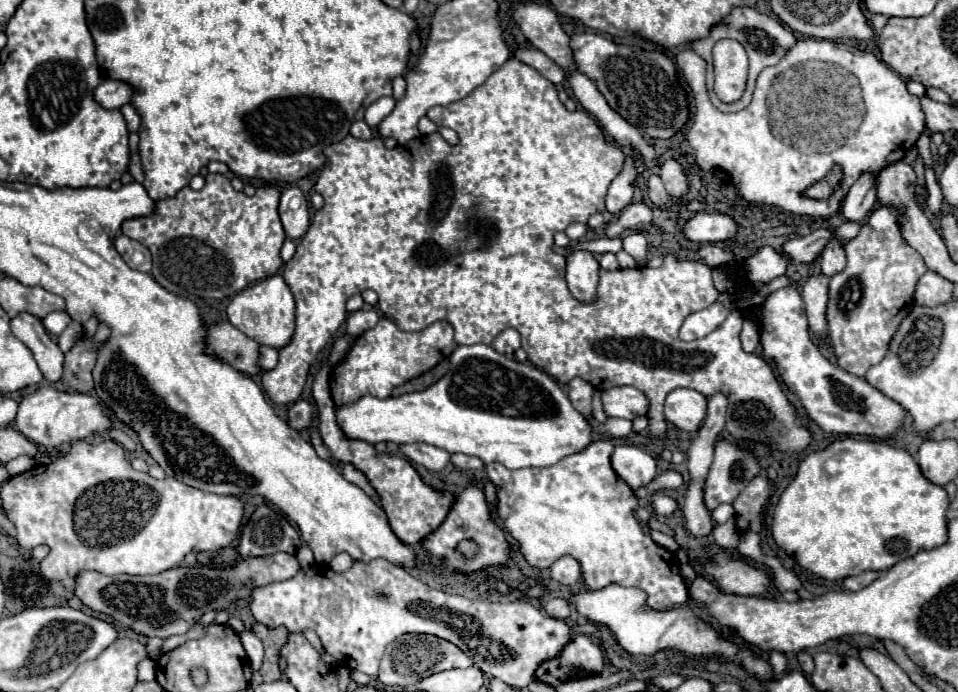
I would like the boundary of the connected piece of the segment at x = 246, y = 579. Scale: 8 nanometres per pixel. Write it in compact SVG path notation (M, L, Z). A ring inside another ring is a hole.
M276 553L270 557L256 557L236 563L228 569L210 567L176 567L148 577L132 575L102 575L98 571L84 571L76 577L74 593L92 611L106 613L112 619L132 627L136 633L148 637L182 635L210 609L222 609L238 599L250 597L254 585L262 587L272 581L284 581L298 573L300 563L294 555Z

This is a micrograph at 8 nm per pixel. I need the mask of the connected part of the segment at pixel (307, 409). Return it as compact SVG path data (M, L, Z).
M296 401L288 409L288 423L298 431L308 429L312 423L312 415L314 415L314 407L308 401Z

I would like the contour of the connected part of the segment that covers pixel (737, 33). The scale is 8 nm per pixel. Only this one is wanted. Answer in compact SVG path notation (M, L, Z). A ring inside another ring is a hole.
M734 7L734 9L728 13L728 17L724 17L716 27L712 27L712 31L710 31L708 37L698 39L698 41L692 41L690 47L708 63L706 85L708 85L710 101L712 101L720 111L730 113L730 111L740 111L740 109L748 107L748 103L750 103L750 99L752 99L752 93L754 93L754 81L756 81L758 73L760 73L764 67L776 65L776 63L784 57L784 53L788 51L788 47L792 47L792 43L796 43L796 37L792 35L790 29L784 29L784 27L780 25L780 21L776 21L776 19L772 19L772 17L768 17L768 15L762 15L762 13L758 13L756 9L752 9L752 7ZM726 37L728 37L728 39L736 39L736 41L746 49L748 59L750 59L750 73L748 73L746 91L744 91L744 95L742 95L738 101L734 101L734 103L720 103L720 99L716 97L712 85L712 83L714 83L714 75L712 75L712 47L714 47L714 43L716 43L718 39L726 39Z

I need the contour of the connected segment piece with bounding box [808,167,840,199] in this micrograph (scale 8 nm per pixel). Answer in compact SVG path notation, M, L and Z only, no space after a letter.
M836 167L836 171L828 175L828 179L822 179L820 183L816 183L816 187L810 187L808 195L812 195L814 199L826 199L828 195L832 195L832 187L836 187L838 181L840 181L840 169Z

